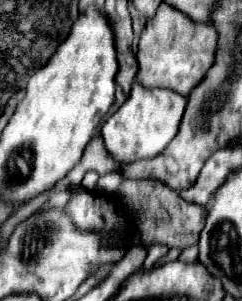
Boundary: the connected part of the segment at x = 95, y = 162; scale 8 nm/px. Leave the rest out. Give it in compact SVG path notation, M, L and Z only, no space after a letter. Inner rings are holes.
M93 136L91 142L87 144L85 148L85 154L81 158L81 162L69 172L69 176L65 176L65 180L61 182L59 188L65 188L65 182L79 182L83 178L85 172L89 170L95 170L97 174L103 174L103 172L109 172L109 170L115 170L115 160L107 154L107 150L103 148L101 144L101 138L99 136Z

